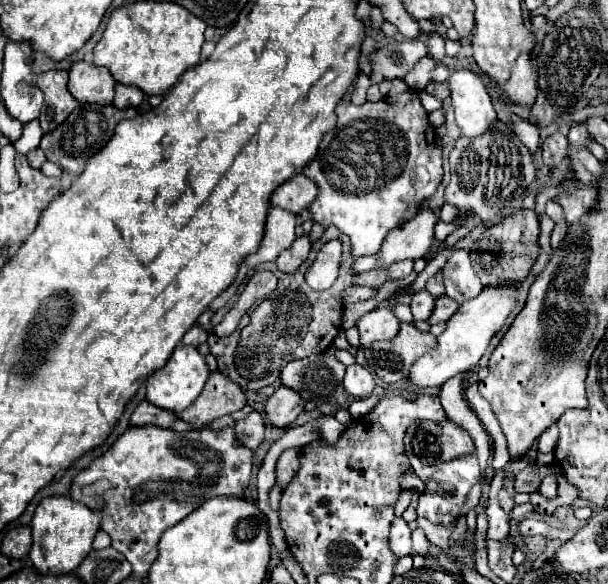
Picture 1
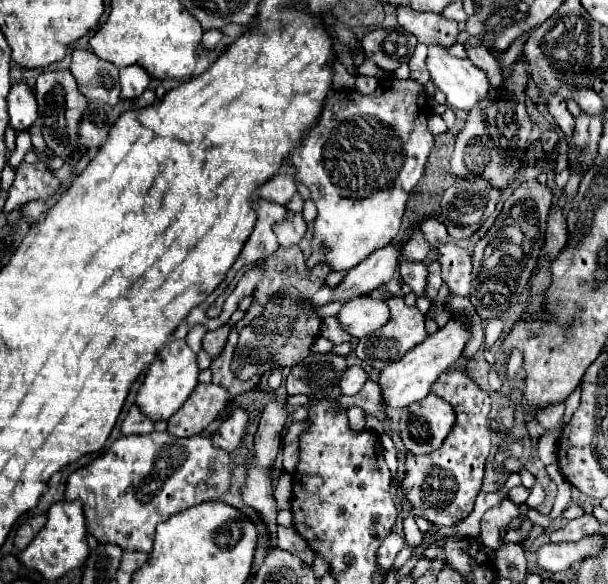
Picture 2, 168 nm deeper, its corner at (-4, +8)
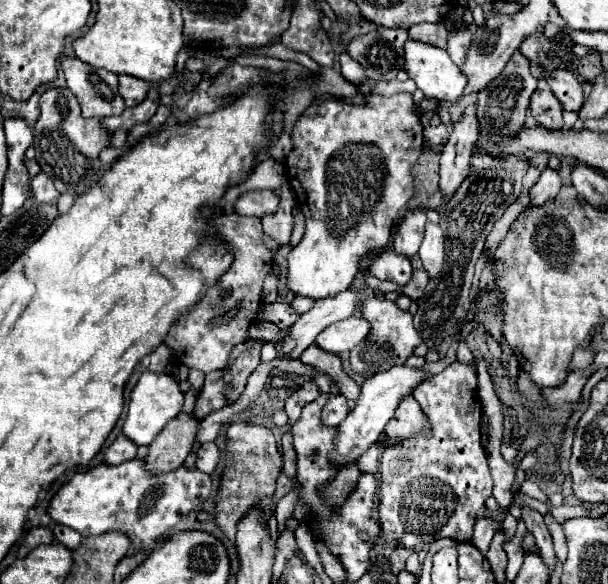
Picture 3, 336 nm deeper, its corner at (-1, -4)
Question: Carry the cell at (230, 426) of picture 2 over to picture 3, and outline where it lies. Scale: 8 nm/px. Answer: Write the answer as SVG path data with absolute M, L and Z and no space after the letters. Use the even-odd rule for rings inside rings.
M208 442L208 444L202 444L200 450L196 452L198 454L198 460L196 460L196 468L202 470L202 472L208 472L212 474L216 464L220 462L220 450L216 446L216 442Z

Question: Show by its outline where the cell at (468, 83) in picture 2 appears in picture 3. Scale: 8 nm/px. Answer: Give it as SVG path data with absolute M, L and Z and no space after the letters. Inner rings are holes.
M408 40L404 44L404 70L410 74L410 78L416 82L416 86L424 92L426 98L436 98L440 102L450 102L450 104L456 104L462 96L464 96L464 90L466 90L466 84L468 84L468 78L460 72L460 68L450 60L448 52L442 50L442 48L436 48L436 46L430 46L430 44L422 44L422 42L414 42L414 40Z

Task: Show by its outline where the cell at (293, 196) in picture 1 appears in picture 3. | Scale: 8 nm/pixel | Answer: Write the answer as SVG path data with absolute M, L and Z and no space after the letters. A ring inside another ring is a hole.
M254 190L246 192L236 202L236 212L242 216L266 216L278 210L280 198L272 190Z

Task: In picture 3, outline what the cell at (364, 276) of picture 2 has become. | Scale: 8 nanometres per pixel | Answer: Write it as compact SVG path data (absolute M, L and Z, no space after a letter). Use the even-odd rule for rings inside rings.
M352 288L336 296L316 300L314 308L304 312L292 324L290 334L284 338L284 344L282 344L284 354L288 354L290 358L298 358L300 352L304 352L304 348L308 348L326 326L354 316L356 308L360 306L362 306L362 292Z

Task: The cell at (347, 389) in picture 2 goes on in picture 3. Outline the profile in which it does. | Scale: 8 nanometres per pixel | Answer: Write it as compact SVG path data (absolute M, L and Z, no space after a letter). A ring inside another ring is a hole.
M336 394L336 396L330 396L328 404L324 406L322 420L324 420L324 424L328 424L328 426L336 426L336 424L340 424L340 422L348 416L348 412L350 412L348 400L346 400L342 394Z

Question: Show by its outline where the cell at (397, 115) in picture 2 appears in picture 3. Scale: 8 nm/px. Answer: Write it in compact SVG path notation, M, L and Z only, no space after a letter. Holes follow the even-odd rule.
M412 94L334 98L324 104L312 104L298 118L292 132L294 148L286 158L290 186L298 194L300 208L306 216L306 234L288 254L288 288L296 296L320 300L346 290L360 272L362 258L388 246L394 220L414 194L412 166L422 154L422 146L416 146L412 140L412 128L416 124L418 112Z

